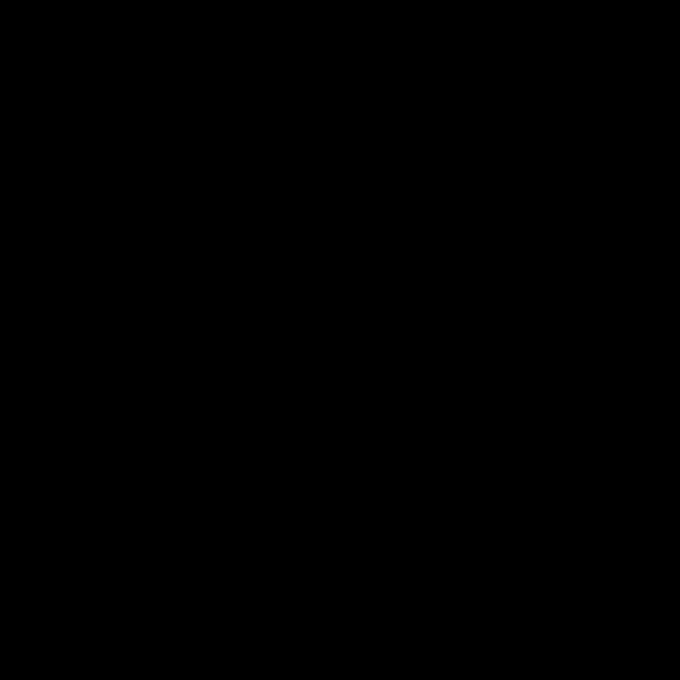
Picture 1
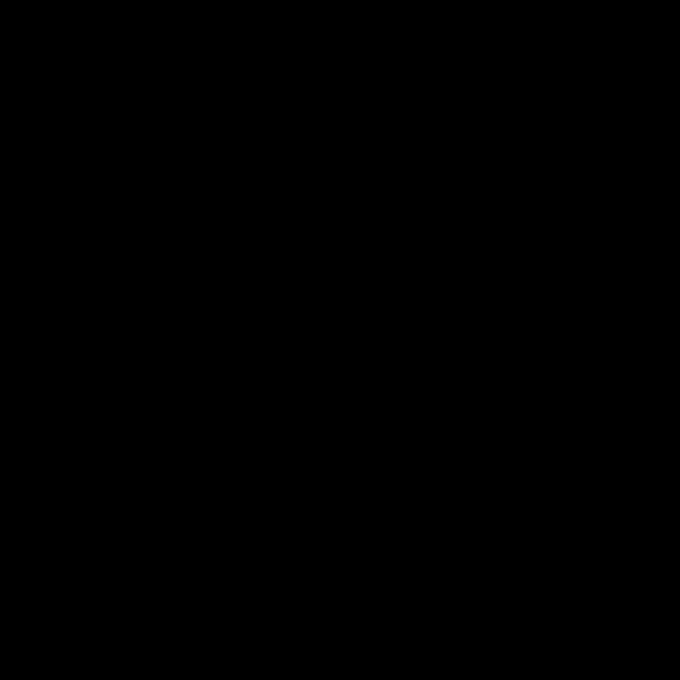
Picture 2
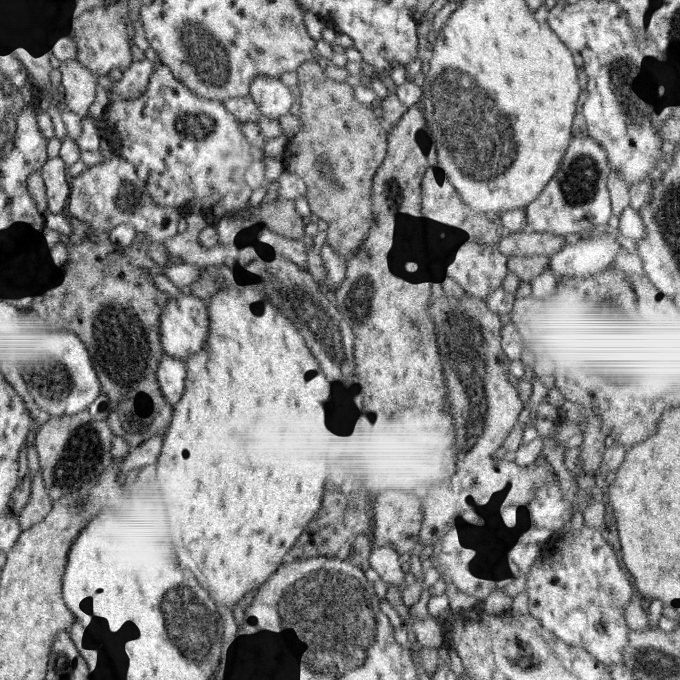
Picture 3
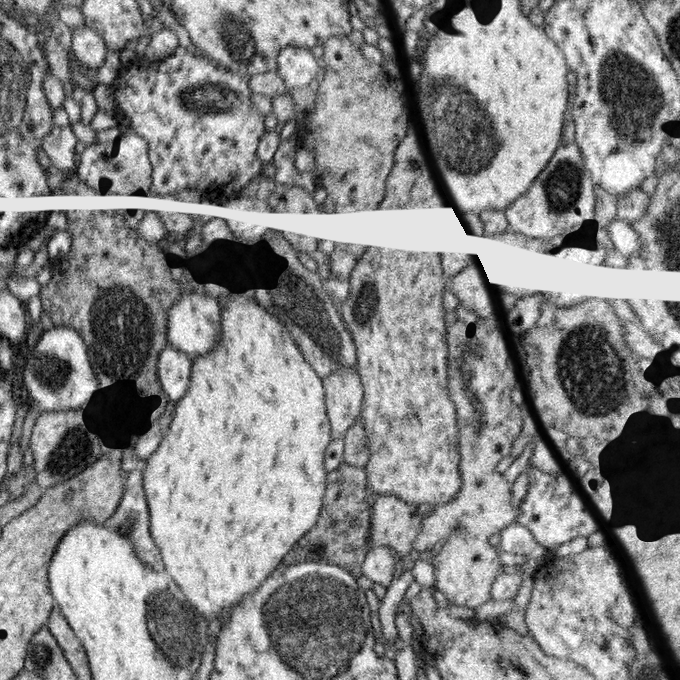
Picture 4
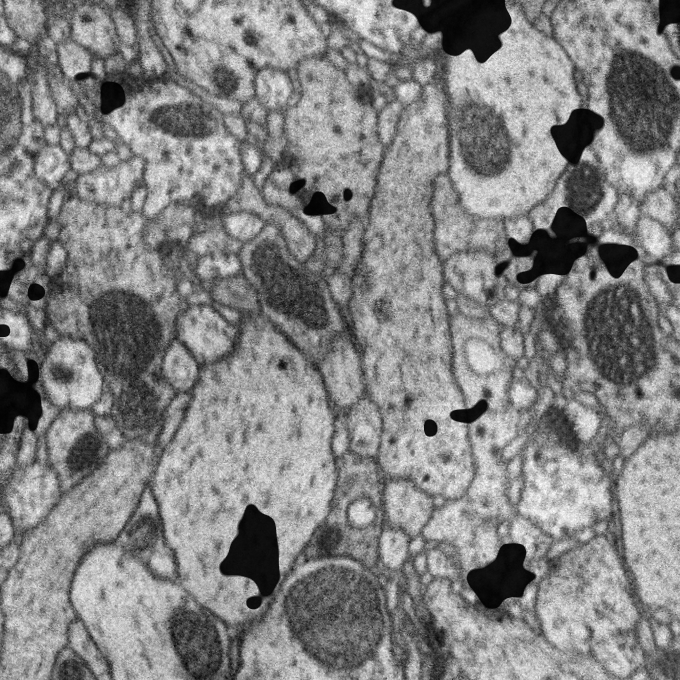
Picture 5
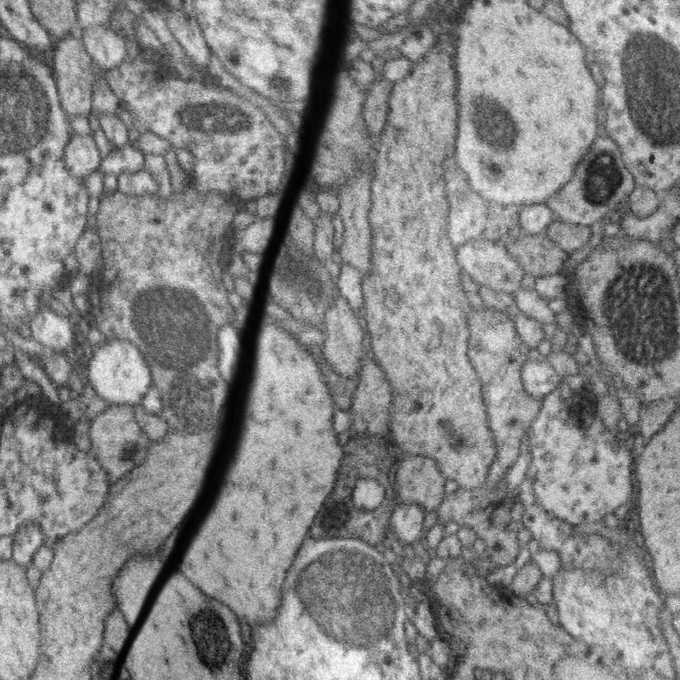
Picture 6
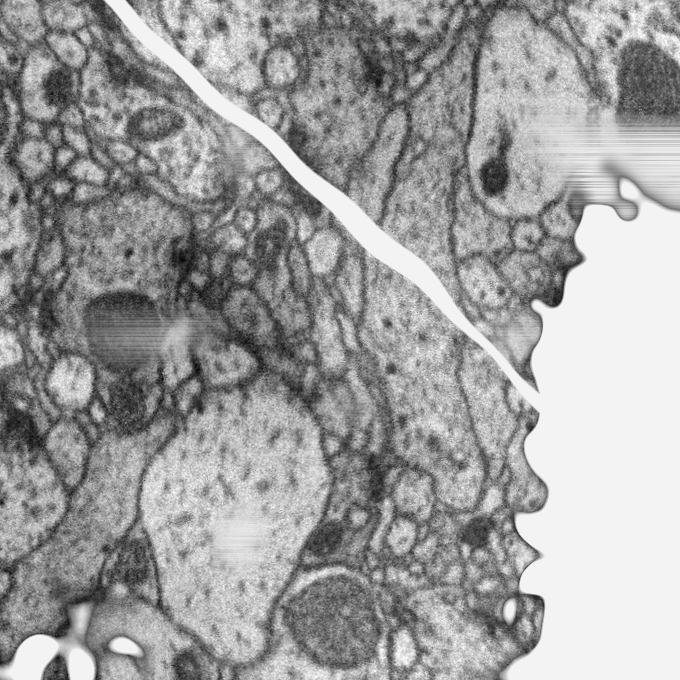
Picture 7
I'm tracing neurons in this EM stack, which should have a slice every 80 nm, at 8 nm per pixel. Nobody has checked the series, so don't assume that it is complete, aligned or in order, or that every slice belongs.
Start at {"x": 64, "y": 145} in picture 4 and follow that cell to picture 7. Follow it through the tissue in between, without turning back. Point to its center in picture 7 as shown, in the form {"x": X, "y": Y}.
{"x": 34, "y": 157}

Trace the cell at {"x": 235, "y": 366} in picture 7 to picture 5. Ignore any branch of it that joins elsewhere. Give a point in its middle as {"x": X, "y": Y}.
{"x": 204, "y": 332}

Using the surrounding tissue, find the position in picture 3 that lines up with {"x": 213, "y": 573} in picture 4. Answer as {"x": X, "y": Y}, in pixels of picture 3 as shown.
{"x": 229, "y": 573}

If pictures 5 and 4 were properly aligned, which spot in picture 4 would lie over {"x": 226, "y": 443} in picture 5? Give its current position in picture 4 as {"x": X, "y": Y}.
{"x": 219, "y": 447}

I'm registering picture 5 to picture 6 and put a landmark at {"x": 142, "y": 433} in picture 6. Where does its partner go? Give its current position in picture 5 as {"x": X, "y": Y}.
{"x": 97, "y": 434}

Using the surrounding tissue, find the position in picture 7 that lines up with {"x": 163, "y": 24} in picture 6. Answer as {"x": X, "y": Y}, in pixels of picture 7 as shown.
{"x": 122, "y": 32}

